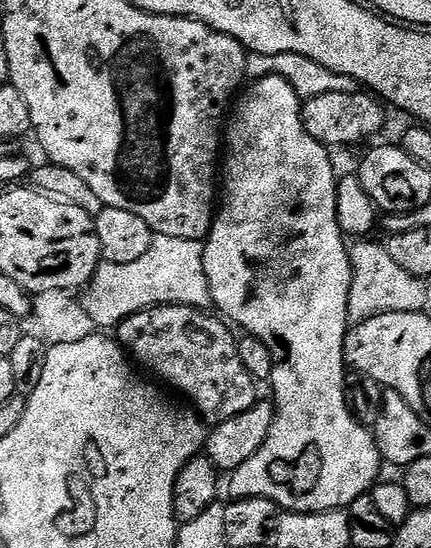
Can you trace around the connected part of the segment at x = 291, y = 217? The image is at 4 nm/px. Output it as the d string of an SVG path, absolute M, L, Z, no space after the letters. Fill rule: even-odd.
M263 76L250 86L251 89L248 87L238 97L225 124L225 163L221 168L221 203L215 213L211 232L203 244L203 265L205 266L205 278L209 282L212 305L216 309L219 307L218 311L232 325L240 324L244 333L265 341L273 354L273 374L269 381L269 387L275 391L275 396L273 395L275 417L261 450L257 450L257 454L253 454L253 458L249 458L249 462L241 462L241 466L237 466L235 471L230 473L228 480L231 481L228 484L226 481L225 488L226 491L228 488L232 492L230 494L232 497L241 500L250 496L269 498L280 509L288 512L328 512L334 508L347 510L350 509L351 503L355 499L368 495L375 487L380 479L381 457L379 448L375 445L375 437L369 431L368 425L360 424L345 402L343 383L347 372L345 371L343 347L349 331L347 307L349 306L349 290L351 289L351 254L348 241L337 222L337 194L335 193L337 171L335 172L334 166L331 165L330 154L332 155L332 153L329 151L328 145L317 142L305 130L301 98L295 93L288 80L281 76Z

